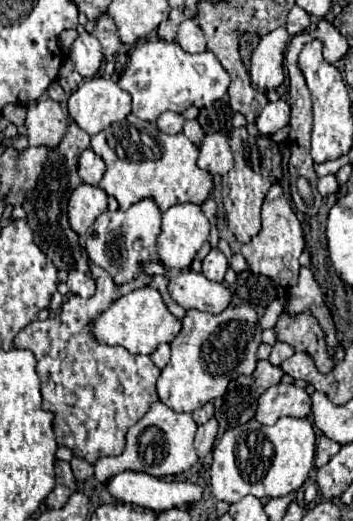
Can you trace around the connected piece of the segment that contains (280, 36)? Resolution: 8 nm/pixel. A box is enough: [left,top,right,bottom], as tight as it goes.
[251,27,291,91]

